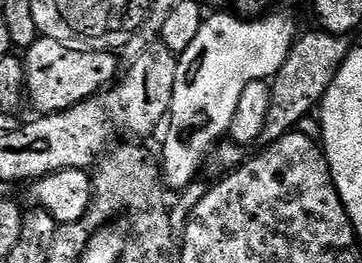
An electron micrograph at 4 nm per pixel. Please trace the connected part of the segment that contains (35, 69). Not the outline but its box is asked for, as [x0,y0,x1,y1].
[22,36,121,116]

